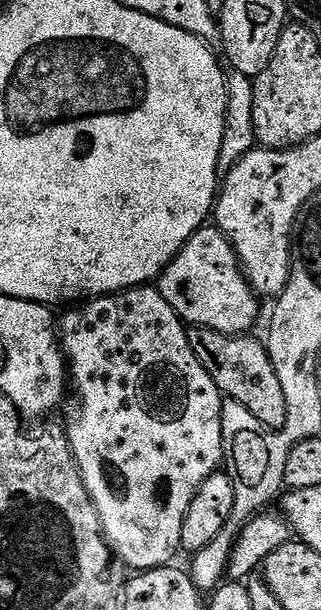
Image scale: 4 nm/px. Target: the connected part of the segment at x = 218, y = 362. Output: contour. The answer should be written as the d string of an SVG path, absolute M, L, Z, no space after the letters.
M202 328L187 330L187 339L197 356L197 360L201 360L205 372L209 372L209 376L213 380L213 384L217 384L220 394L224 398L237 400L237 404L245 404L245 408L249 408L249 412L253 412L253 416L257 416L257 420L261 420L261 424L265 424L268 430L280 431L285 426L286 410L282 386L280 381L277 380L277 374L270 362L270 356L267 355L264 343L259 338L257 340L251 337L218 334L215 330L204 330Z

